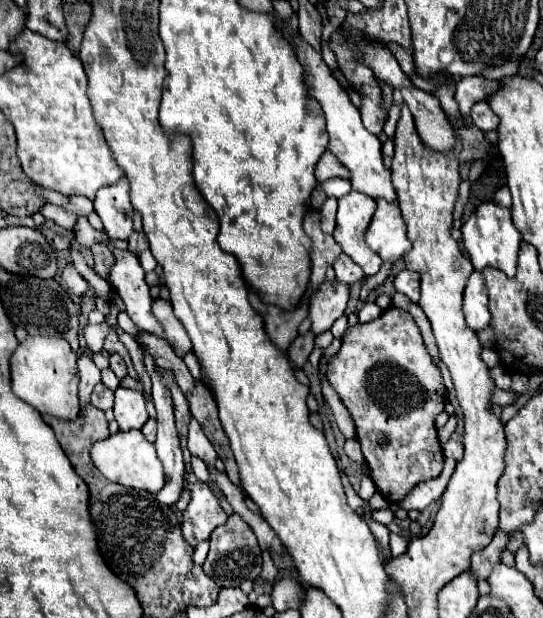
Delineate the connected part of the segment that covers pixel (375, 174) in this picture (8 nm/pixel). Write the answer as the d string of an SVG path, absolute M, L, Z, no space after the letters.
M300 35L296 37L296 57L302 63L304 71L306 71L306 81L310 87L312 97L322 105L324 117L326 117L326 131L330 135L330 145L328 149L340 159L340 163L350 171L350 181L352 181L352 189L372 197L372 199L386 199L388 203L398 203L398 195L396 189L390 181L390 171L384 167L382 163L382 149L380 149L380 139L376 135L372 135L370 131L366 131L366 127L362 125L360 119L360 111L350 103L346 91L342 89L342 85L334 79L332 71L328 69L328 65L322 61L320 53L316 53L308 43L304 43L300 39Z

